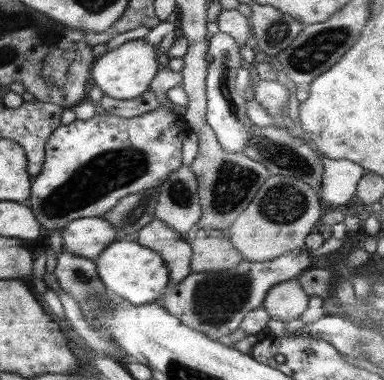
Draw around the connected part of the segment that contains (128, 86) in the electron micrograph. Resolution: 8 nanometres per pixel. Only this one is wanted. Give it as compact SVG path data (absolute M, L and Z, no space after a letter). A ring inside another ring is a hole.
M143 39L123 43L118 49L107 50L101 57L95 59L92 65L91 76L95 85L103 91L104 95L115 99L135 99L149 89L155 75L163 67L155 59L155 47Z

